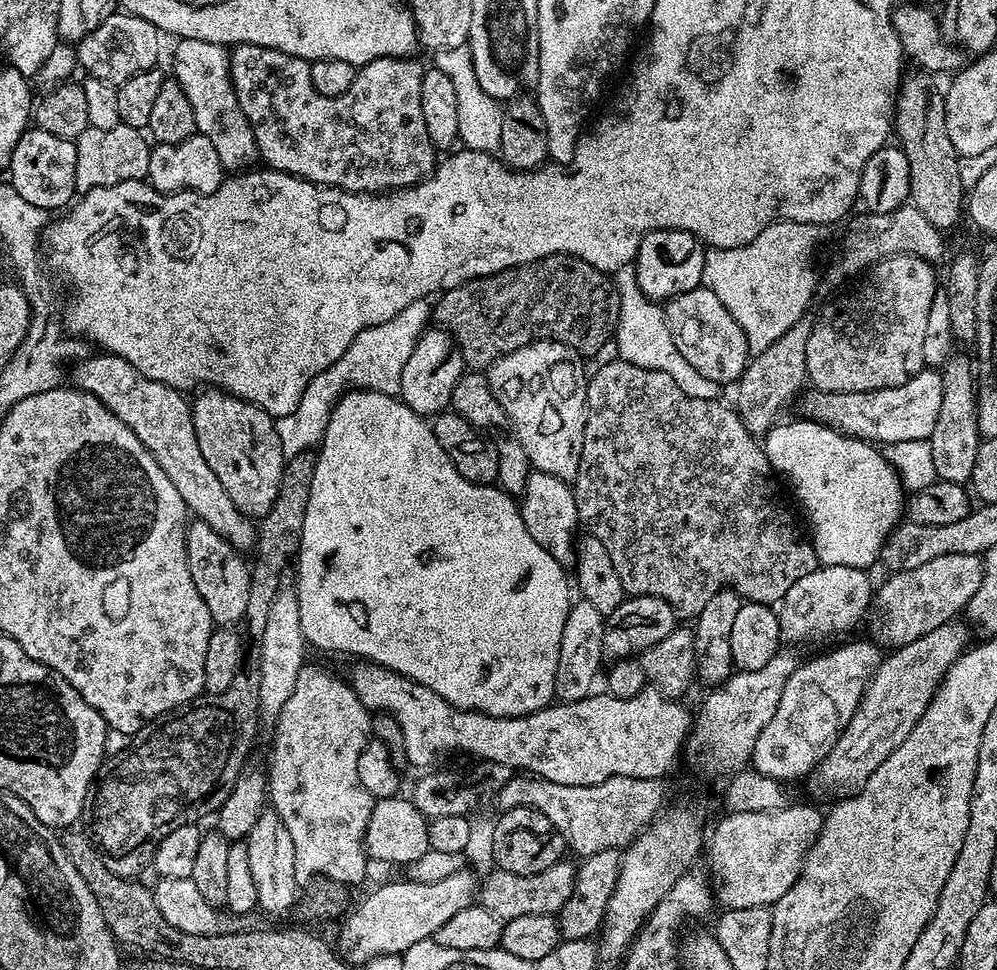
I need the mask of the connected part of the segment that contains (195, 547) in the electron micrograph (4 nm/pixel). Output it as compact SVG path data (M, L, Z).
M193 519L187 525L184 541L194 586L198 586L198 594L202 594L206 602L206 610L210 610L213 625L239 625L246 614L246 601L250 599L252 574L249 561L235 548L232 548L230 542L214 534L214 530L206 526L206 522L198 519Z

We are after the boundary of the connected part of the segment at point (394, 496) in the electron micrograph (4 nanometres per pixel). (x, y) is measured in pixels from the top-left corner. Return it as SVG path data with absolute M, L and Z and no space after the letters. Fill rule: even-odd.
M349 390L345 392L337 402L336 408L330 414L329 424L326 426L325 434L318 445L318 451L315 453L314 459L316 465L314 466L314 478L310 486L310 502L306 506L306 522L302 526L302 538L300 539L300 550L298 553L300 569L297 570L296 581L294 581L296 597L298 598L298 610L300 611L300 629L305 641L311 647L312 644L316 648L325 645L334 652L345 652L346 655L352 656L348 658L359 658L361 661L378 664L382 668L389 668L391 672L407 676L413 684L426 686L434 694L441 696L447 704L455 708L466 708L473 712L481 712L487 716L528 716L532 712L549 707L553 703L556 694L558 650L562 646L562 626L566 626L566 618L570 607L570 599L568 600L568 584L570 588L570 580L569 577L568 580L564 577L564 572L566 572L565 565L556 561L546 549L543 549L530 536L529 530L526 530L521 505L499 486L475 484L466 478L462 478L462 474L458 474L458 470L454 470L454 462L450 462L450 457L447 456L446 450L442 450L442 446L438 446L438 438L434 438L431 423L425 417L419 416L414 410L410 410L410 406L406 406L403 400L395 396L387 396L381 392L371 390Z

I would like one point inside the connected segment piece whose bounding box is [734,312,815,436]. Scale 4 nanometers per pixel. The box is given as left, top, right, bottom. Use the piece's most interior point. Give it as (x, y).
(773, 376)

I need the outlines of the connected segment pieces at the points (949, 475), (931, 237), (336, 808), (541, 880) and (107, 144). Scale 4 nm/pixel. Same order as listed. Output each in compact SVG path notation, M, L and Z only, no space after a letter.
M954 354L945 361L940 373L943 378L943 398L934 430L928 439L932 448L934 473L941 481L963 485L972 477L980 441L976 418L975 371L969 359L967 362L964 357Z
M911 202L903 204L898 210L886 214L863 214L852 224L852 233L845 238L844 244L848 249L832 264L832 269L822 276L822 284L828 288L836 288L847 276L852 276L856 271L861 271L860 263L864 256L873 252L873 257L887 258L901 254L920 256L923 260L937 262L944 256L944 236L941 229L935 228L933 224L923 216Z
M312 666L305 667L304 671L298 674L298 682L294 682L294 690L290 693L290 698L286 698L286 706L274 718L276 733L272 736L272 761L266 764L268 774L268 791L270 793L271 807L282 818L286 826L286 831L290 833L290 842L294 842L294 858L296 859L297 869L301 873L309 872L312 876L337 876L340 880L349 880L356 884L364 876L364 871L370 867L370 861L364 851L364 827L366 822L370 822L374 797L368 793L366 786L362 786L362 778L358 778L358 758L362 750L367 746L371 733L372 716L368 709L362 706L358 694L343 679L331 676L322 669L314 669Z
M567 859L559 860L550 870L542 870L538 874L510 874L506 870L496 868L485 880L478 884L478 896L484 908L490 910L499 920L513 920L522 918L522 914L546 914L547 916L559 913L562 906L570 898L576 881L577 865L568 864Z
M121 123L110 130L90 126L74 143L77 193L83 194L95 188L109 188L123 180L143 180L147 177L150 166L150 144L141 129Z

